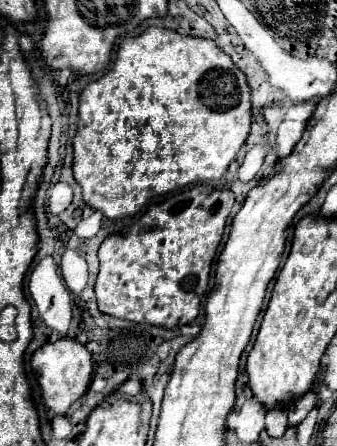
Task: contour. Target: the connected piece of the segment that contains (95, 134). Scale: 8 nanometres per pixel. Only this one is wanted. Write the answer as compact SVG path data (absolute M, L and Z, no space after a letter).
M147 28L143 34L135 38L125 38L119 48L115 62L109 72L105 72L99 80L85 86L85 90L79 96L79 122L77 122L77 134L73 139L73 176L77 184L83 190L83 200L93 210L103 212L107 218L117 220L125 216L137 214L147 202L165 196L173 190L185 188L193 182L205 182L205 180L219 180L223 172L229 168L229 164L235 160L239 148L245 144L245 138L251 128L251 90L247 86L245 74L231 62L231 58L217 48L213 40L195 38L195 36L183 36L169 28Z

